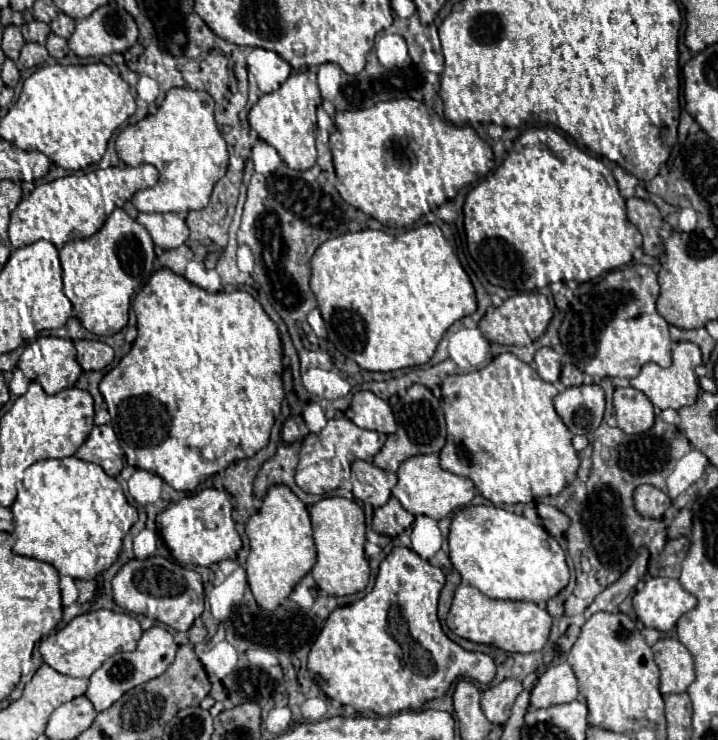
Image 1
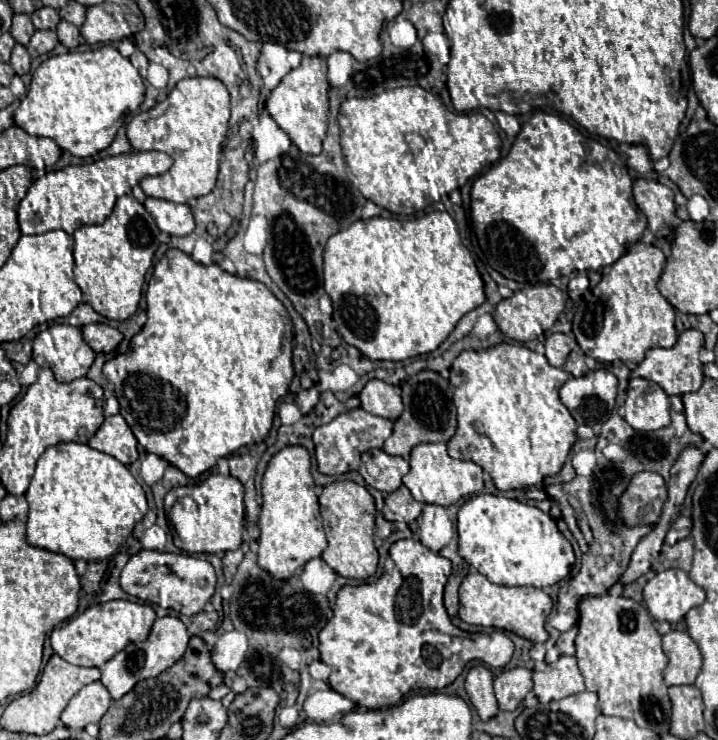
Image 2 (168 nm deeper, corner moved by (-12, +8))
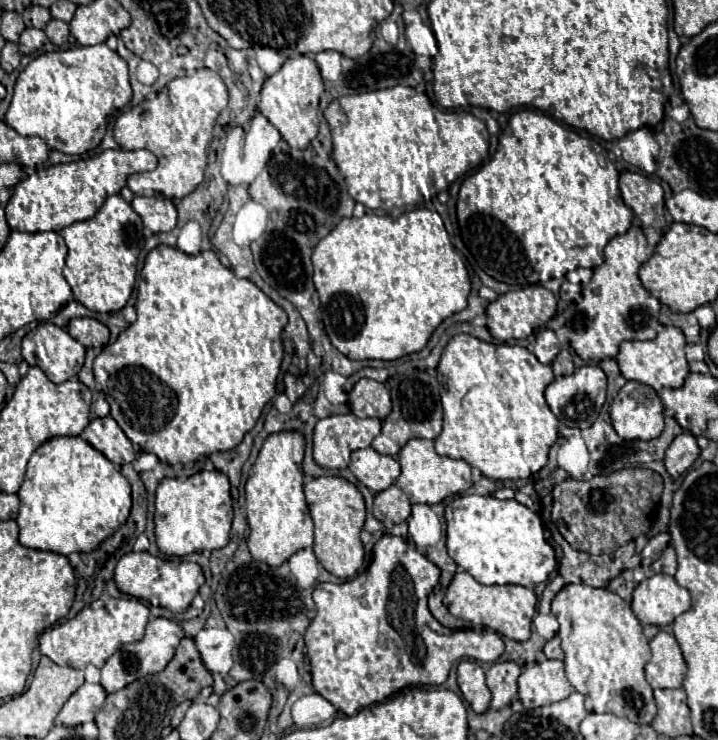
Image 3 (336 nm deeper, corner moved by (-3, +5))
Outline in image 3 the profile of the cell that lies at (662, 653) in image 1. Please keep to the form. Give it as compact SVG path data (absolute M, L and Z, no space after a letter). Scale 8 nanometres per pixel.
M659 632L651 640L651 652L653 656L645 666L645 678L651 688L679 688L683 684L687 664L677 640L667 632Z

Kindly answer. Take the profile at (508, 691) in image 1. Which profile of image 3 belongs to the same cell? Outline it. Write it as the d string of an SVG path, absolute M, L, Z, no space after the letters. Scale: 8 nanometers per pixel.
M495 662L487 670L487 686L493 694L491 710L501 710L517 698L517 678L521 668L515 662Z

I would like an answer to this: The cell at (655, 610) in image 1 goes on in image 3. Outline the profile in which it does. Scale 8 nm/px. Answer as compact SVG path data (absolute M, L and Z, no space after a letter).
M655 574L653 578L643 580L635 588L631 600L631 610L637 620L653 626L667 626L689 608L689 592L681 588L669 574Z

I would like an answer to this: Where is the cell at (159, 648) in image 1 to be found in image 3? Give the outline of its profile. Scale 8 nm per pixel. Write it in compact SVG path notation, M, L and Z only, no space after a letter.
M153 618L153 620L147 624L145 636L143 636L139 642L121 646L121 648L107 660L107 664L101 668L101 686L111 694L111 692L117 692L117 690L125 688L127 684L131 684L131 682L143 678L143 676L157 674L157 672L163 670L163 668L167 666L167 662L173 658L175 648L179 646L179 642L181 642L183 636L185 636L185 632L183 632L183 628L181 628L177 622L167 620L167 618Z

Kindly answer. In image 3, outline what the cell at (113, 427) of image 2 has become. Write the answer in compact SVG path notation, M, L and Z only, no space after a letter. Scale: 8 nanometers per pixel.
M93 418L89 426L81 432L81 438L87 440L93 448L105 454L113 464L123 466L135 460L135 450L129 438L123 434L119 424L111 418Z

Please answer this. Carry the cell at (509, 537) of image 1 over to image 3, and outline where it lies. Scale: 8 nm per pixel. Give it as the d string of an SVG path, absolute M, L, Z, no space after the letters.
M455 496L445 506L447 520L447 550L457 566L467 570L481 584L519 584L535 588L549 580L549 574L557 568L555 552L545 542L543 523L539 513L529 510L517 500L497 500L495 496Z

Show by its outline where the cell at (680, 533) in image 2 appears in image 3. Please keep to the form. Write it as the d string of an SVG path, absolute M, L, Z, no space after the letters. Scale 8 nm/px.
M659 532L657 536L653 536L641 552L641 566L649 568L661 556L661 552L669 546L669 540L671 540L669 532Z

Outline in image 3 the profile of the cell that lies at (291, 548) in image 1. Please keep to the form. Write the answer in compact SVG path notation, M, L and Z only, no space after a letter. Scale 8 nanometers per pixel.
M281 430L271 434L265 442L263 448L259 450L259 456L253 464L253 474L249 476L245 484L245 508L247 508L247 522L249 522L249 538L247 546L253 554L253 558L259 558L261 562L267 562L269 566L281 566L287 562L287 558L293 552L299 552L307 546L313 546L313 520L307 510L307 502L303 496L303 448L305 448L305 438L297 430Z

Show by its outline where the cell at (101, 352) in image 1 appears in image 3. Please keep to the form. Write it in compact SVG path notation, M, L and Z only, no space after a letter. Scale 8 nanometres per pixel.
M73 318L67 332L83 346L105 346L109 342L109 328L95 318Z

